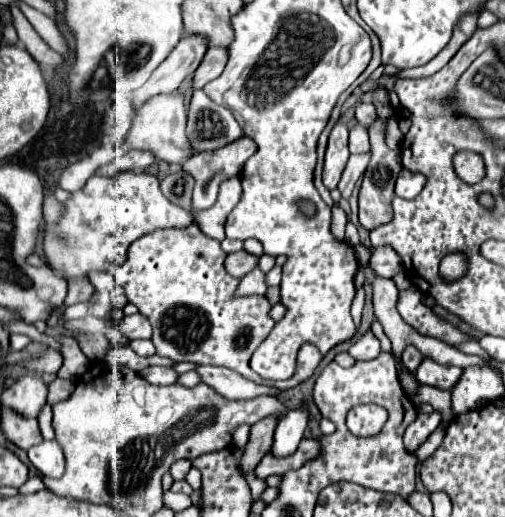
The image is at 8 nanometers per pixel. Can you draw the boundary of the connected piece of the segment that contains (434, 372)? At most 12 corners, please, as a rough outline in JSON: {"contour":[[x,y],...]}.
{"contour":[[424,358],[416,380],[440,390],[452,390],[462,370]]}

